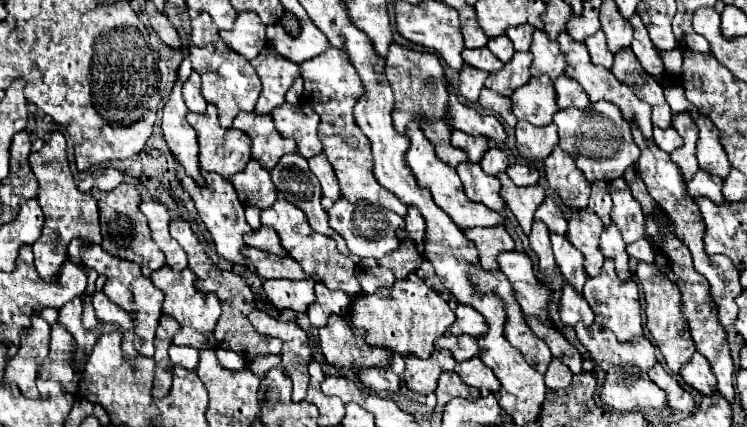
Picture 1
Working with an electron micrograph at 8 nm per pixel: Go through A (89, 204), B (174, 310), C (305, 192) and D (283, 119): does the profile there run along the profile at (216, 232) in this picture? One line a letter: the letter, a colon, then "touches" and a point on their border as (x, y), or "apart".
A: apart
B: apart
C: apart
D: apart

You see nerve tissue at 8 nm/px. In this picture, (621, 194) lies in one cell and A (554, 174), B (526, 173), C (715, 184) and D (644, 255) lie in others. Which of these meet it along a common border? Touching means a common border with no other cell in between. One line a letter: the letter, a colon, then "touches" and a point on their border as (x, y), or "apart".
A: apart
B: apart
C: apart
D: touches (635, 241)

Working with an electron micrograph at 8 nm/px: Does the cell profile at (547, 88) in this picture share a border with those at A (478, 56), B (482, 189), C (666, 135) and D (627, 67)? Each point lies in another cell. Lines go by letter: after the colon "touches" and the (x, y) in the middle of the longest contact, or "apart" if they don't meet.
A: apart
B: apart
C: apart
D: apart

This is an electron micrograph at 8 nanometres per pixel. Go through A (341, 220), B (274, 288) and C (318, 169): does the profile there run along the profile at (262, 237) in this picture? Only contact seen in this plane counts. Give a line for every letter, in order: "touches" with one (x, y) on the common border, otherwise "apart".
A: apart
B: apart
C: apart

